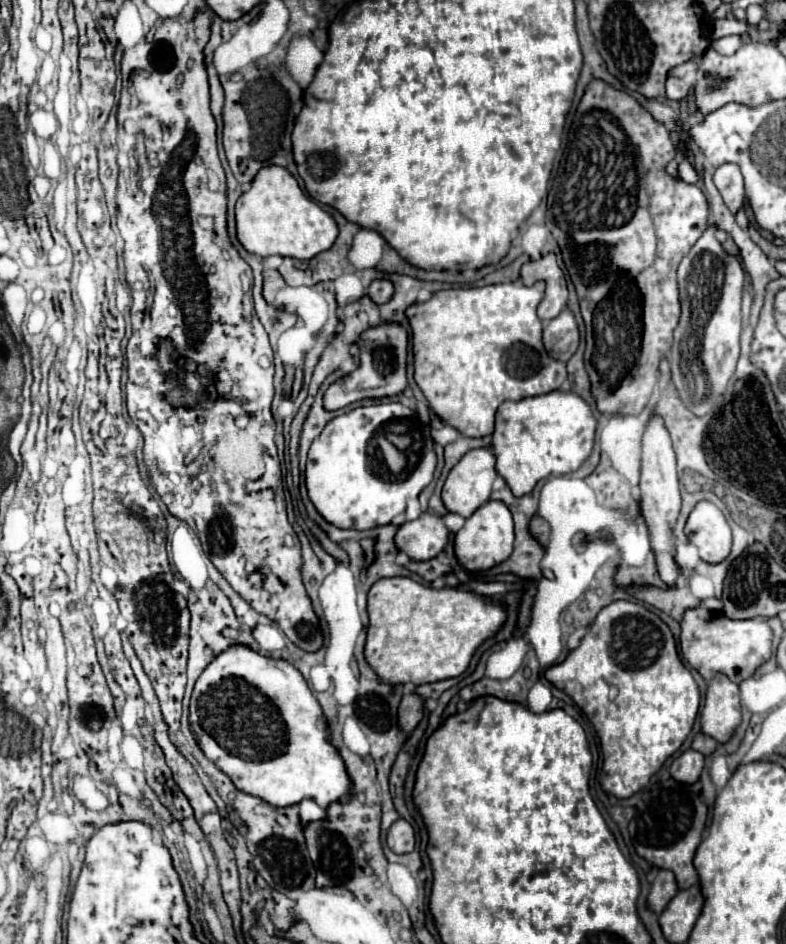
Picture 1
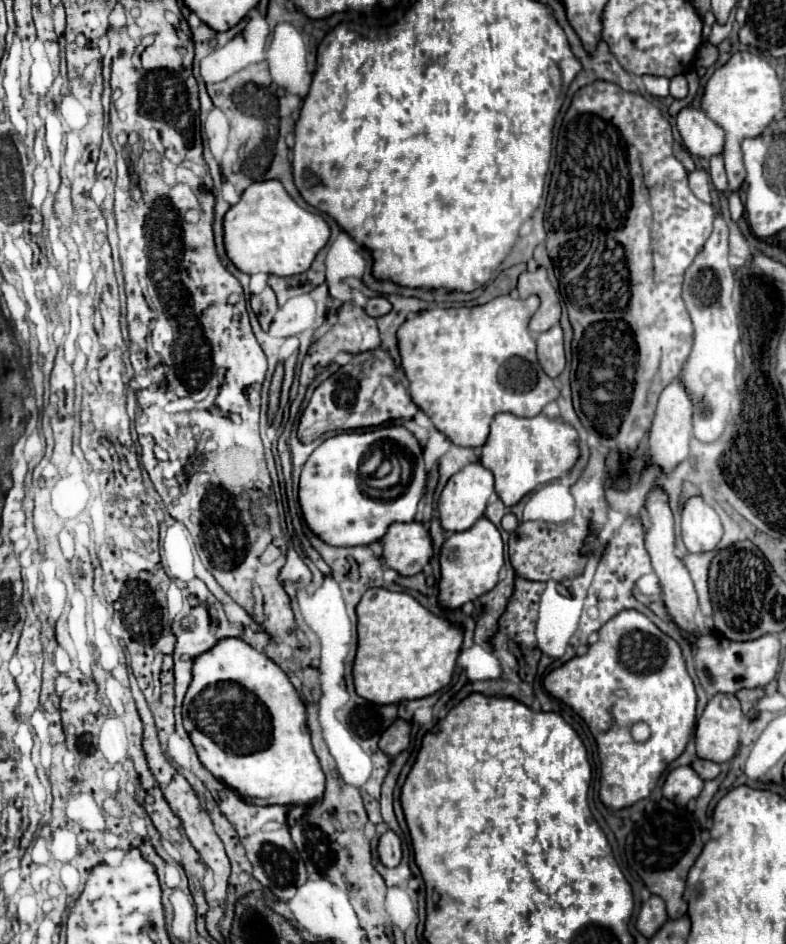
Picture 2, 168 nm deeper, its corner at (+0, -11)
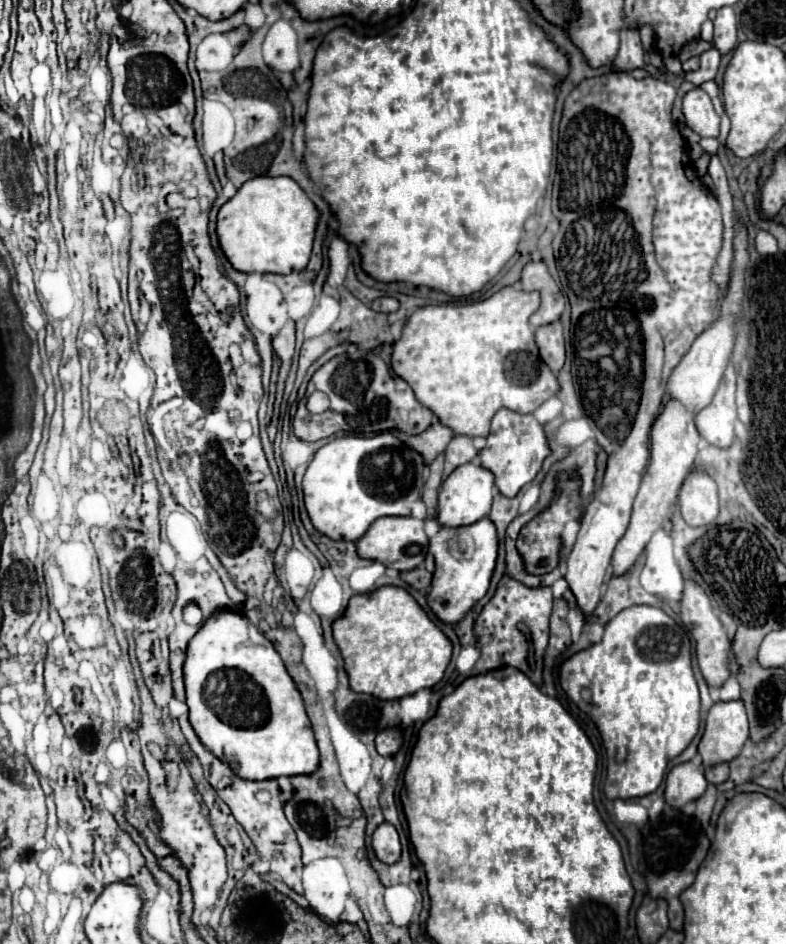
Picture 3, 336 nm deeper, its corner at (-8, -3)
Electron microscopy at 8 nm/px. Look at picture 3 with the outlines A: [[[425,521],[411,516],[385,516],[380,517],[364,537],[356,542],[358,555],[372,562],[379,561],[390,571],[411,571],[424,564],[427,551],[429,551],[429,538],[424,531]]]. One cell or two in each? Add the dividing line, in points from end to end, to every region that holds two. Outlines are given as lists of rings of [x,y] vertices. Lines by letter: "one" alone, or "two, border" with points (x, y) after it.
A: one

